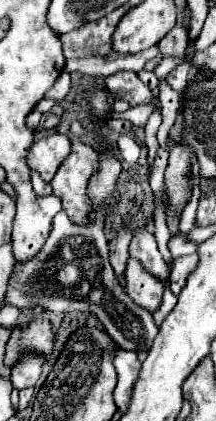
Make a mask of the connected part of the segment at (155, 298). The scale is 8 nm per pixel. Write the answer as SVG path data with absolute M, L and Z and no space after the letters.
M132 256L124 270L124 288L126 294L136 304L144 306L150 312L154 312L162 302L164 284L160 284L160 280L156 280L156 276L152 276L146 268L142 268L142 264Z

